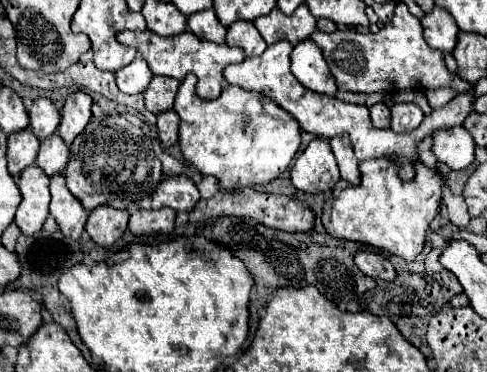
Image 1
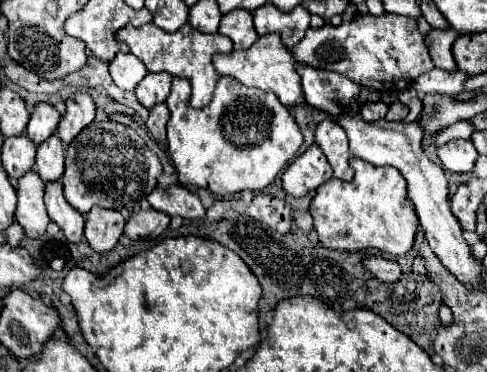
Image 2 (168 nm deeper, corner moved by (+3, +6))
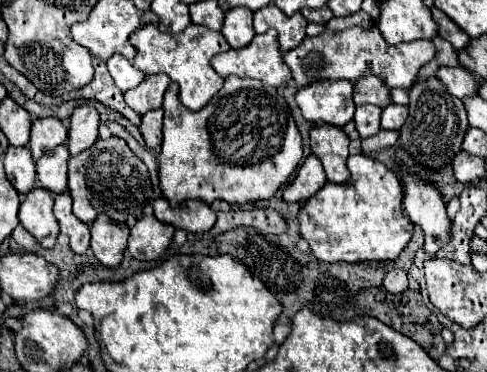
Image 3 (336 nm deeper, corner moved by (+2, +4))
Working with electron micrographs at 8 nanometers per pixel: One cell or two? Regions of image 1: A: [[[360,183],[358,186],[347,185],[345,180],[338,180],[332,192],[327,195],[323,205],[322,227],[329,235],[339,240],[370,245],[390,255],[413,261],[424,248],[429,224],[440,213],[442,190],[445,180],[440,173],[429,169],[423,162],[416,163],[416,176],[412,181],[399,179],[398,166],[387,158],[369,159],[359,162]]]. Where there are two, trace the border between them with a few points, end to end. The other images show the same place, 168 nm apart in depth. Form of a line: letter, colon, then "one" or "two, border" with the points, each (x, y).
A: one

